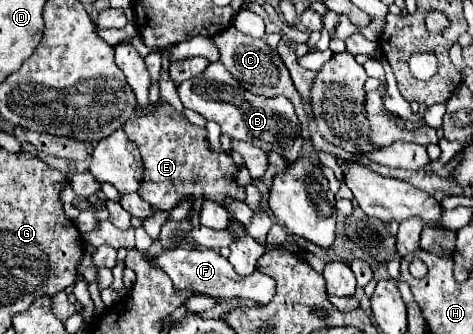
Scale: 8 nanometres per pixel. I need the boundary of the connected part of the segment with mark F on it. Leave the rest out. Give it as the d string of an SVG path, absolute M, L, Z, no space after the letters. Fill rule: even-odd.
M178 246L178 248L172 248L172 250L166 250L162 252L156 260L154 260L154 266L162 268L174 282L174 288L180 288L180 290L192 290L192 292L198 292L198 294L206 294L206 296L214 296L214 298L232 298L232 296L242 296L242 298L254 298L262 304L268 304L274 296L274 290L276 290L276 284L274 284L274 278L262 274L262 272L254 272L246 278L240 278L234 268L230 266L230 262L226 258L222 258L216 250L194 250L194 248L184 248L184 246Z

